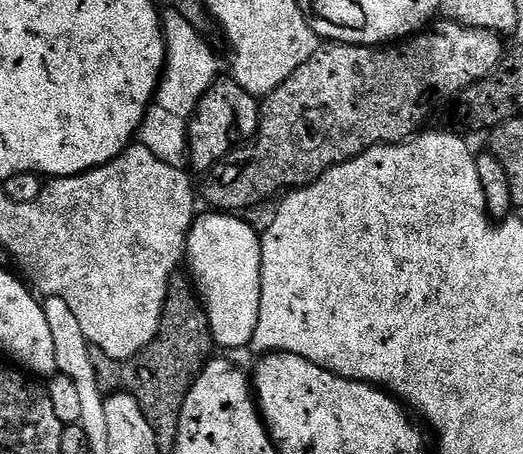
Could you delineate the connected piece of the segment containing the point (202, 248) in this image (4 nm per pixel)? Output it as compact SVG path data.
M228 211L201 212L192 222L192 229L188 233L188 247L186 250L186 265L192 268L191 280L194 282L195 292L198 294L204 310L208 313L208 326L212 332L213 342L224 349L245 349L252 344L254 327L258 321L258 307L260 306L260 271L261 271L261 234L256 233L252 225L243 221L243 216L233 215Z

